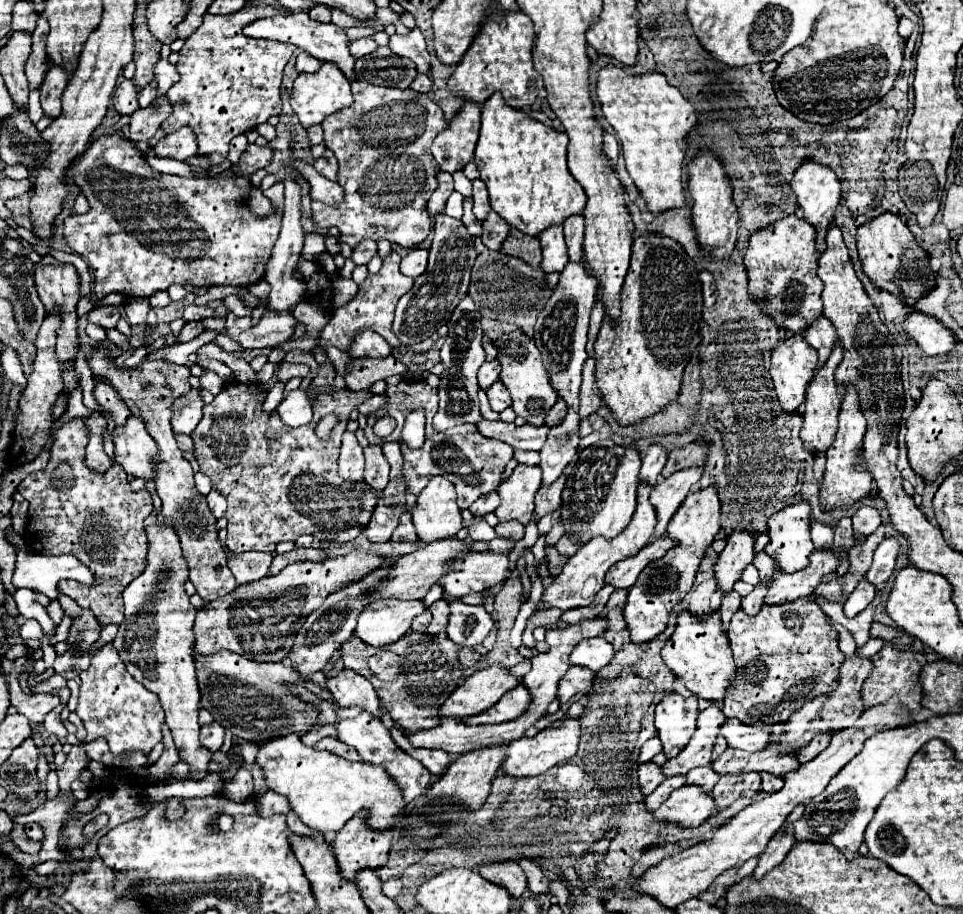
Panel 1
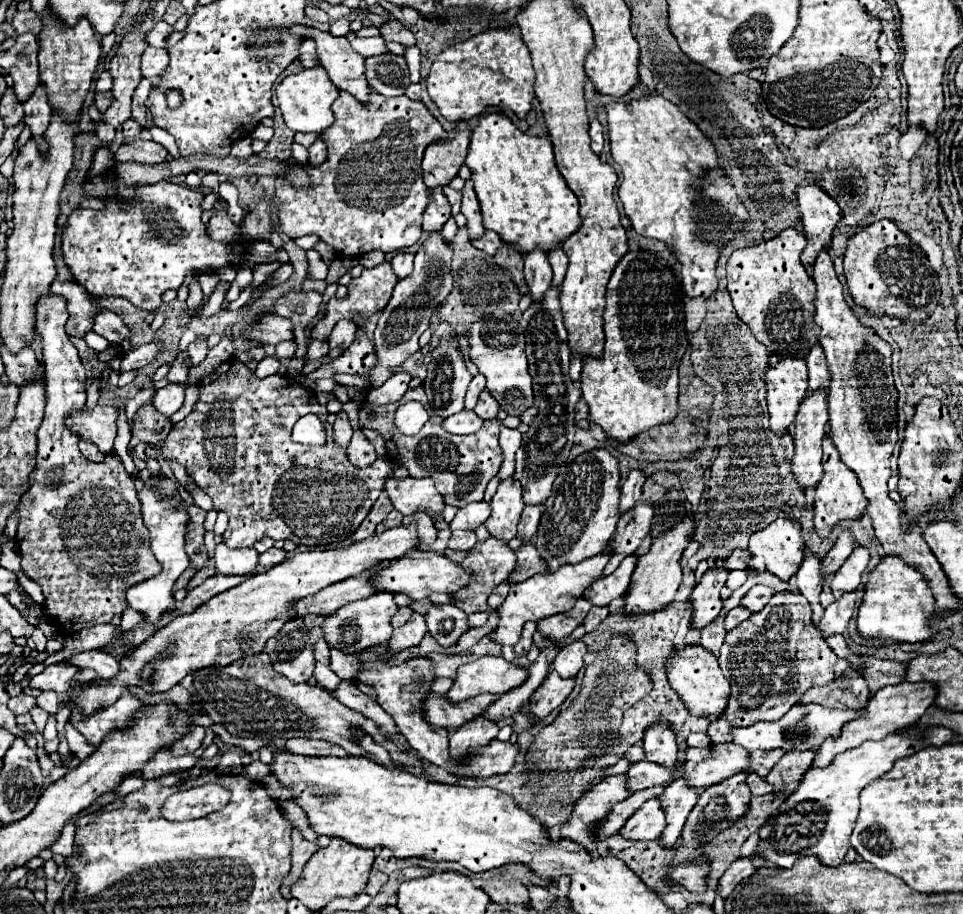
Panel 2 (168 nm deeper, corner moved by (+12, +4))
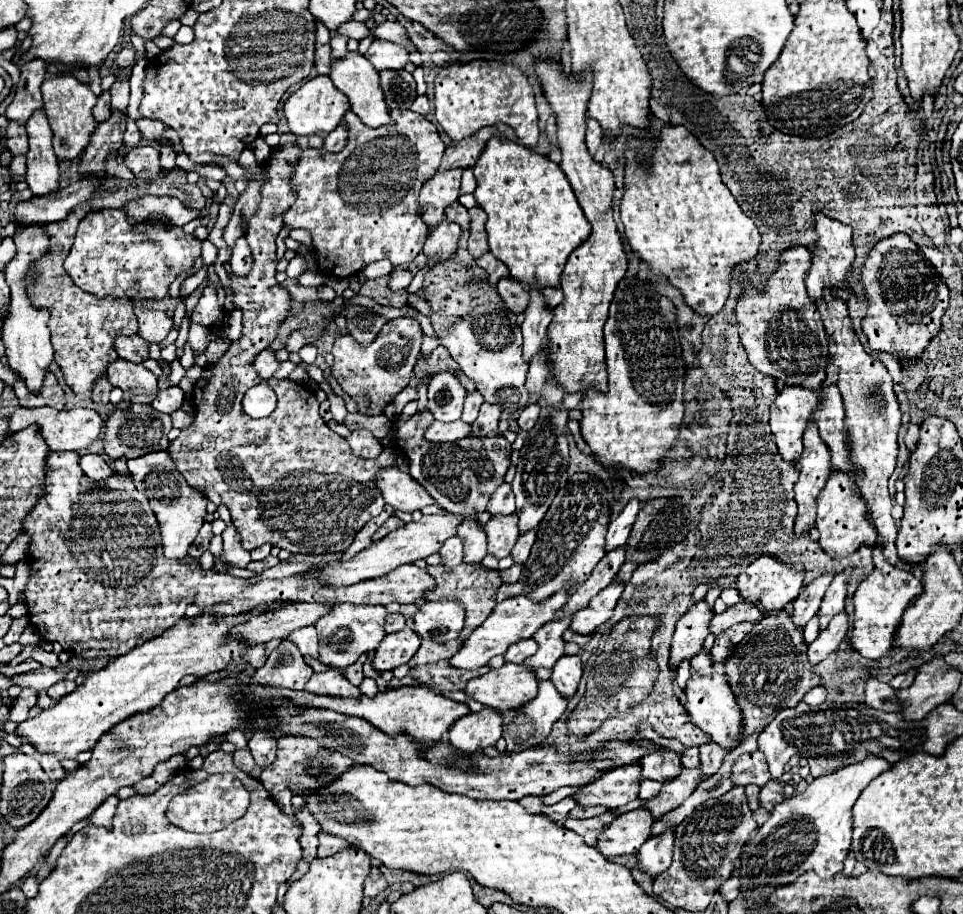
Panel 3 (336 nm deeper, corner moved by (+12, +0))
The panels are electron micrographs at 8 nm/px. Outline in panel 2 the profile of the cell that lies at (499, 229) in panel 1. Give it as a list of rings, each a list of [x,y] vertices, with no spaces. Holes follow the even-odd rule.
[[[485,231],[479,239],[473,239],[471,243],[473,243],[473,247],[477,247],[477,249],[489,253],[489,255],[495,255],[495,251],[501,247],[503,241],[495,231]]]

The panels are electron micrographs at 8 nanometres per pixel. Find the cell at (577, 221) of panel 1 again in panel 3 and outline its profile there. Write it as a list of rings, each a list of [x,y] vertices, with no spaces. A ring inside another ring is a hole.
[[[545,287],[543,289],[543,297],[545,297],[545,303],[549,309],[555,309],[561,301],[563,301],[563,291],[557,287],[557,289],[551,289],[551,287]]]

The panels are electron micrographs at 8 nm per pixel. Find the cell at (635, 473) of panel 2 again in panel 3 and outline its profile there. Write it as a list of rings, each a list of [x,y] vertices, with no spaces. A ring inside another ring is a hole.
[[[631,499],[625,505],[625,509],[619,513],[619,517],[609,525],[607,541],[605,541],[605,551],[613,551],[613,549],[623,547],[627,543],[631,527],[635,523],[635,517],[639,513],[639,507],[641,507],[641,503],[637,499]]]

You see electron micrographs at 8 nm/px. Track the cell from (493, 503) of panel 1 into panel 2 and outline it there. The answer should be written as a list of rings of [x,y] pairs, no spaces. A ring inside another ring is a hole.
[[[477,501],[477,503],[469,503],[465,507],[461,507],[455,515],[455,519],[449,523],[451,529],[475,529],[481,523],[485,523],[485,519],[489,517],[491,509],[487,501]]]

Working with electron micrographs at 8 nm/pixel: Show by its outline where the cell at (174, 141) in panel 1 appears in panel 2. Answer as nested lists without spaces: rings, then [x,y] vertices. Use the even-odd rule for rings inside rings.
[[[131,141],[121,145],[115,151],[115,159],[117,161],[139,161],[139,163],[163,163],[167,159],[167,149],[161,143],[155,141]]]

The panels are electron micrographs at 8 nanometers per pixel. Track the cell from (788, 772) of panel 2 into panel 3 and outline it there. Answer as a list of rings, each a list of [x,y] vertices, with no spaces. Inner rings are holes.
[[[769,781],[763,789],[761,789],[761,793],[759,793],[759,805],[765,809],[765,811],[771,811],[777,803],[781,803],[783,801],[783,787],[777,783],[777,781]]]

